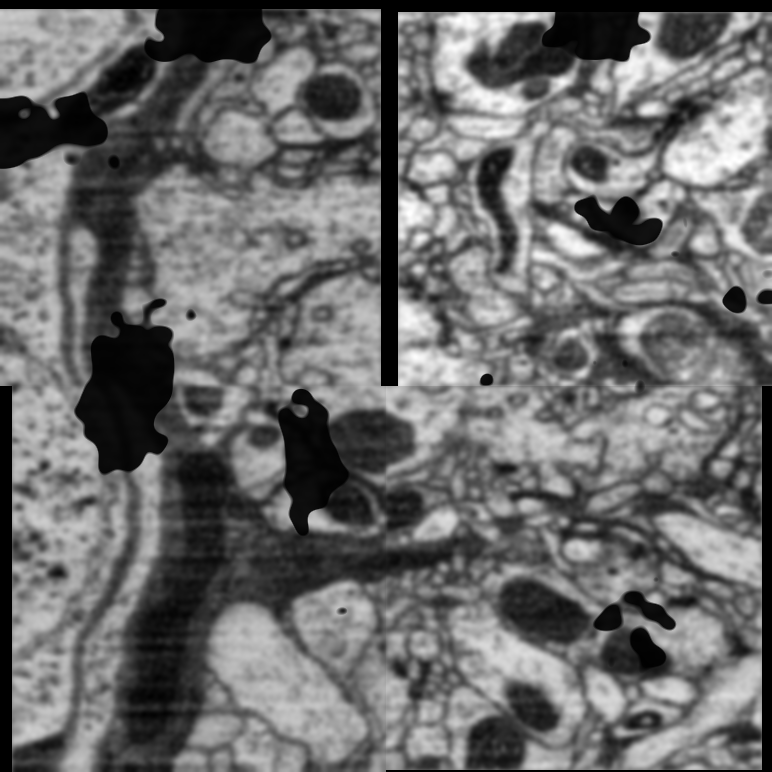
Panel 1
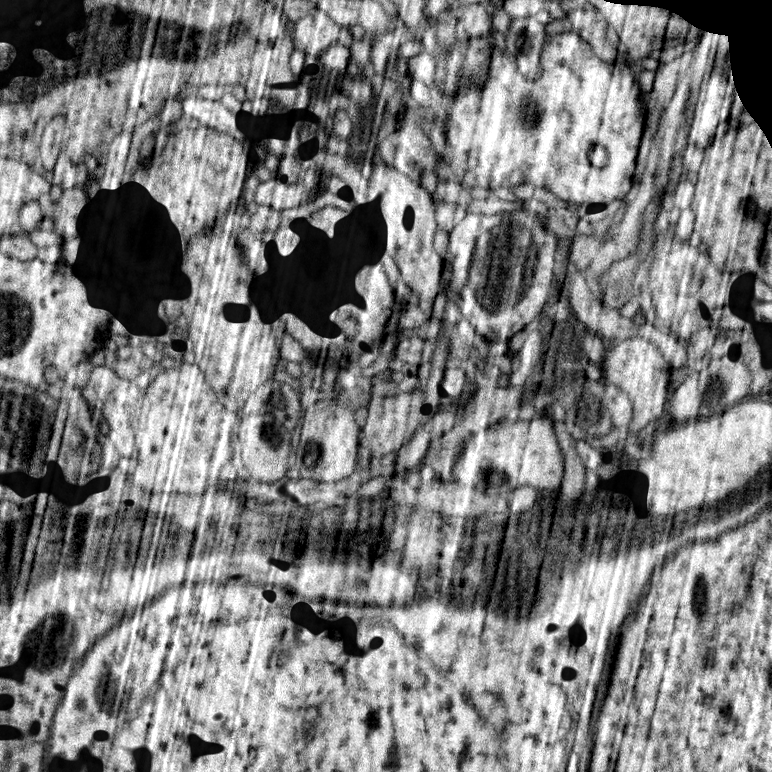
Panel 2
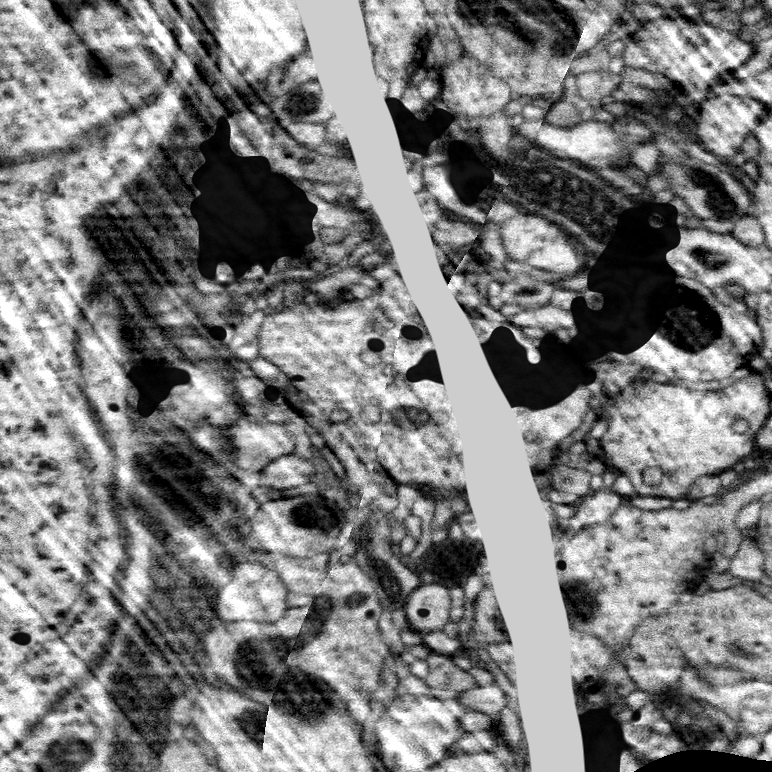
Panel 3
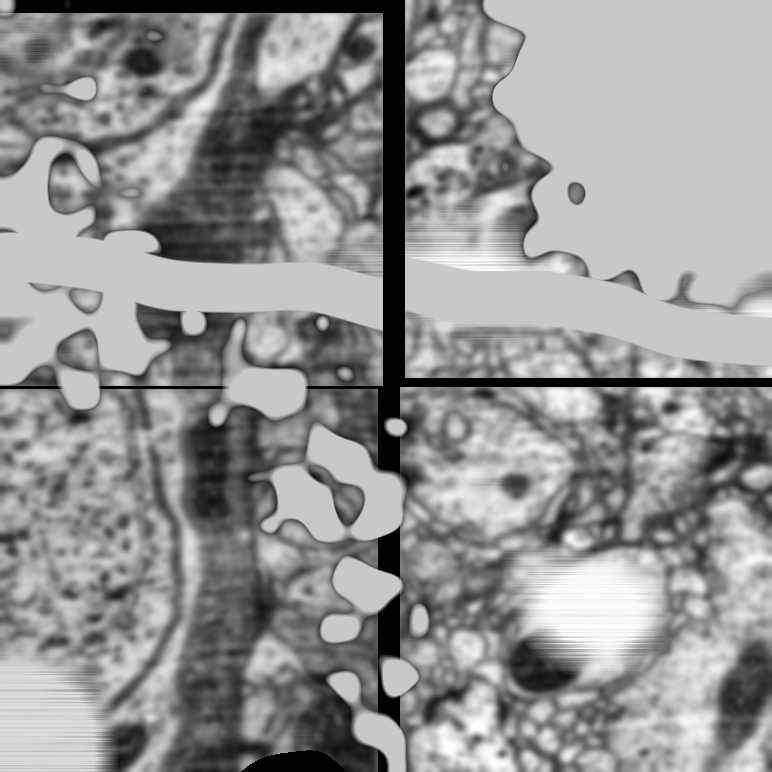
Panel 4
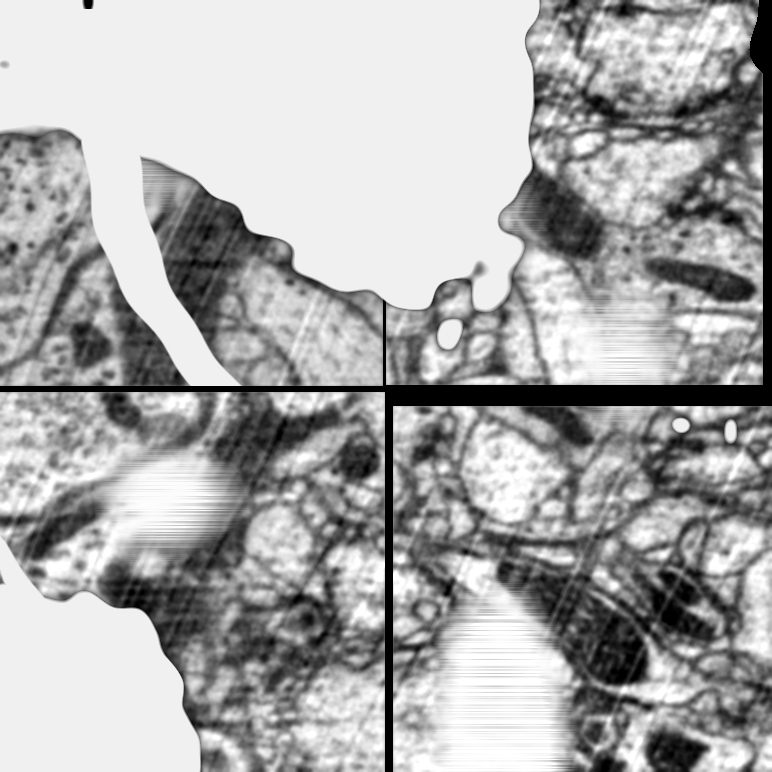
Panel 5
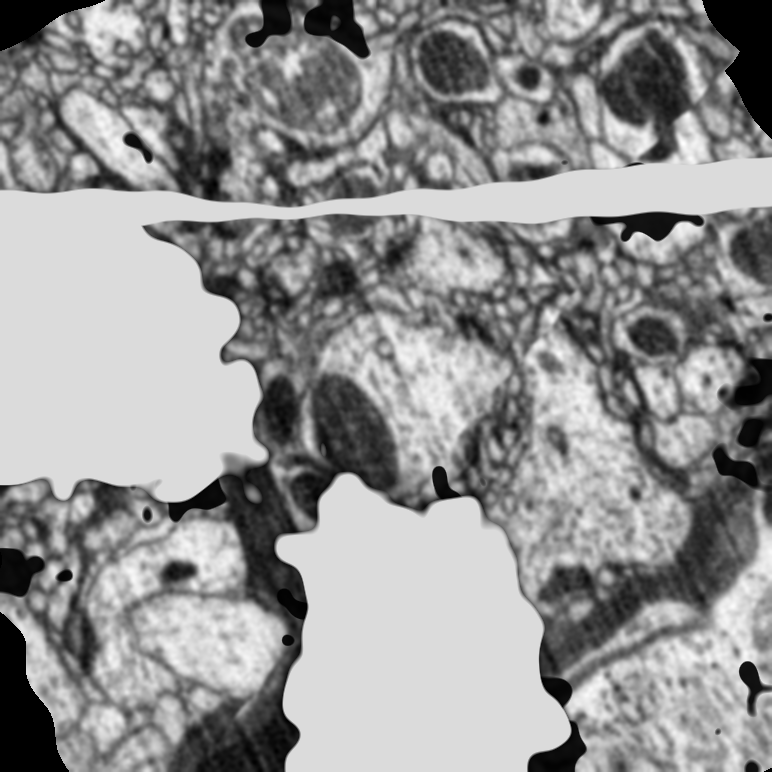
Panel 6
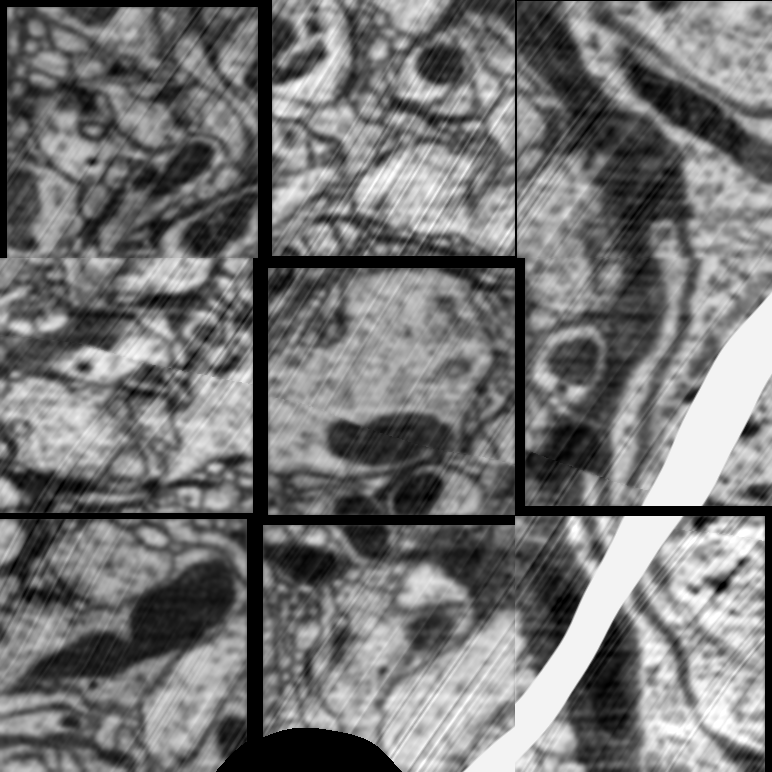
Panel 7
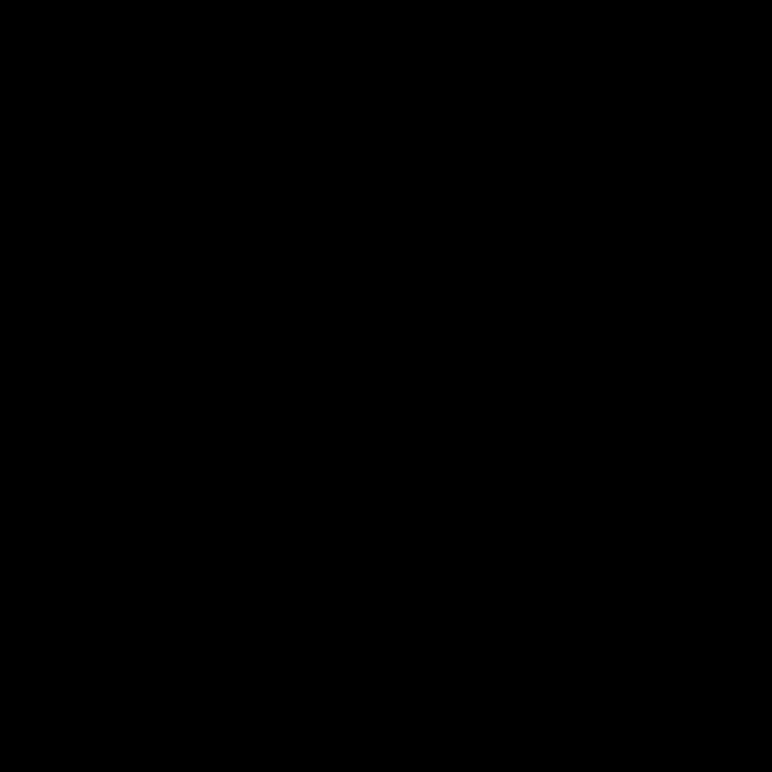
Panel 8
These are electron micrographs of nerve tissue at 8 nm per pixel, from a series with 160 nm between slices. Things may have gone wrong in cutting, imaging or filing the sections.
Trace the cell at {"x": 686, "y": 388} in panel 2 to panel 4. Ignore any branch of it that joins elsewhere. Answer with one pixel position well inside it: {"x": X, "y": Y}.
{"x": 356, "y": 80}

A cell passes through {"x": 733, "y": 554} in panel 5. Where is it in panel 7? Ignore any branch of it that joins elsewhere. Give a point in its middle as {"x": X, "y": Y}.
{"x": 55, "y": 118}

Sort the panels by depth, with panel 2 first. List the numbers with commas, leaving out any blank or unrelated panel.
2, 4, 3, 5, 7, 1, 6

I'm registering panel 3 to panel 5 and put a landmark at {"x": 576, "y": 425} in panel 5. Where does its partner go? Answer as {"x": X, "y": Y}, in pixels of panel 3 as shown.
{"x": 547, "y": 45}

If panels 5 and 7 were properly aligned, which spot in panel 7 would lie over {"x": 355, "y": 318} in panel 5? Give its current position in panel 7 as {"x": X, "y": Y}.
{"x": 399, "y": 694}

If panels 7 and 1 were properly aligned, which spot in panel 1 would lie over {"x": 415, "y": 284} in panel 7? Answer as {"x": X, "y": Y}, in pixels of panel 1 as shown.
{"x": 354, "y": 294}

